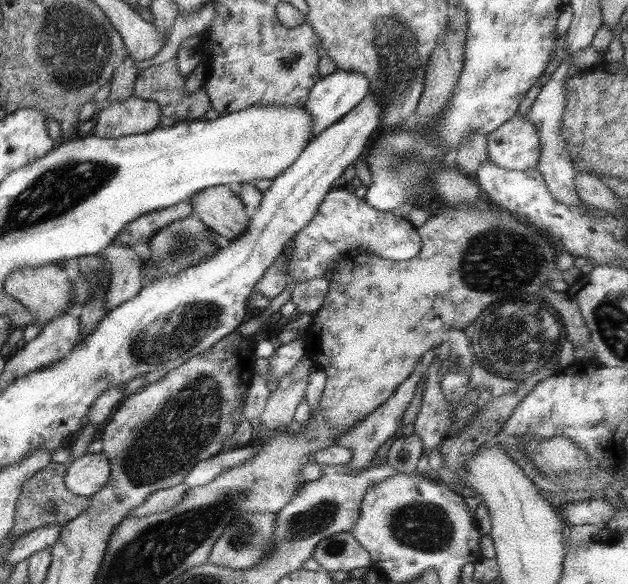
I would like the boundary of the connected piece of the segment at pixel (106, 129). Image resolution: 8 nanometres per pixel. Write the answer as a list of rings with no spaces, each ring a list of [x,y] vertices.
[[[135,97],[103,104],[89,133],[101,139],[117,139],[154,130],[159,123],[159,104]]]

